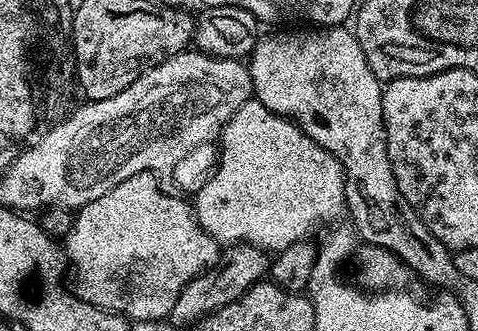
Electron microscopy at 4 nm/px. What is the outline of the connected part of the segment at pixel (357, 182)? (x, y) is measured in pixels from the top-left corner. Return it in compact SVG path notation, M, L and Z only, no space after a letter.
M340 25L337 27L321 27L318 29L279 29L276 31L279 31L276 35L264 34L262 37L256 39L255 48L251 50L249 56L251 89L254 98L258 100L258 102L264 103L273 113L284 115L286 119L296 123L311 140L317 145L324 147L330 155L342 165L345 172L345 186L343 189L345 209L349 215L351 213L351 221L355 225L355 227L353 226L354 234L358 236L358 238L360 235L360 237L363 238L362 242L364 244L374 247L384 247L387 251L393 252L399 256L408 268L411 266L425 282L432 283L433 286L439 287L435 289L455 289L455 279L453 279L453 275L460 275L460 273L459 268L455 266L452 252L441 241L437 241L437 237L433 237L433 233L429 233L425 221L421 221L421 217L409 205L409 201L405 201L405 197L401 197L401 189L397 189L397 177L393 177L393 169L389 161L389 153L387 152L385 125L383 124L383 87L381 86L381 80L373 73L373 69L369 69L369 61L365 61L365 53L357 41L354 30Z

